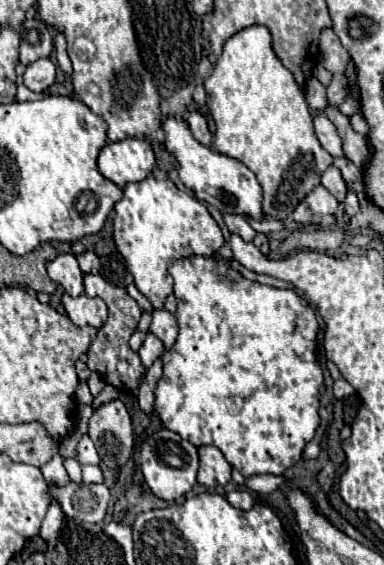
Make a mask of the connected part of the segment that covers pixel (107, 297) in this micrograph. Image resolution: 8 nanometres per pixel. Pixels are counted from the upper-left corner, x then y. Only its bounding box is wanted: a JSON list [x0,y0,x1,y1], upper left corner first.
[84,274,146,390]

